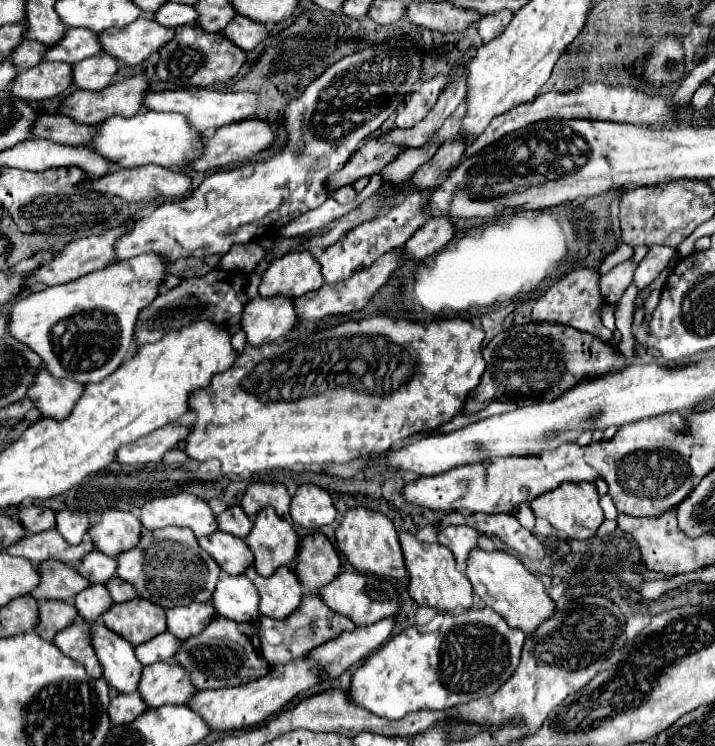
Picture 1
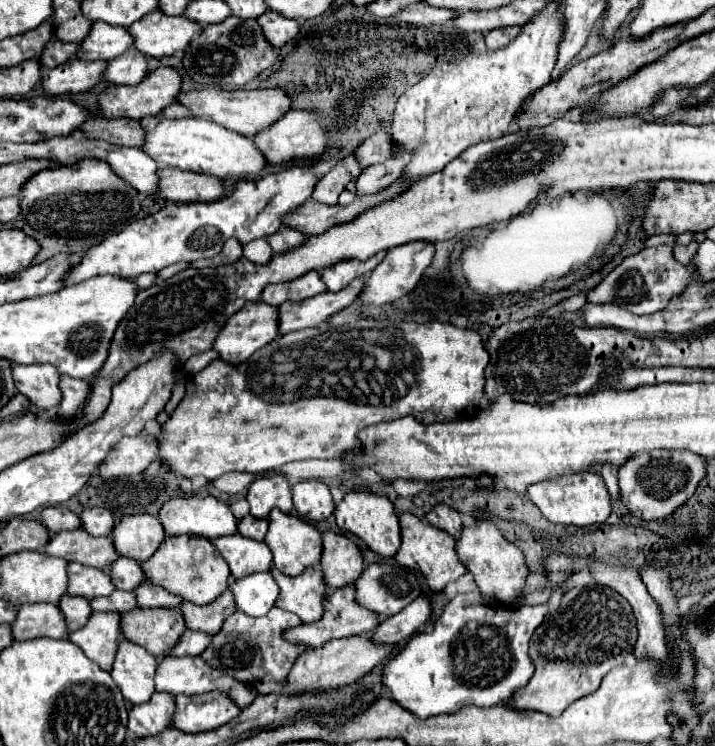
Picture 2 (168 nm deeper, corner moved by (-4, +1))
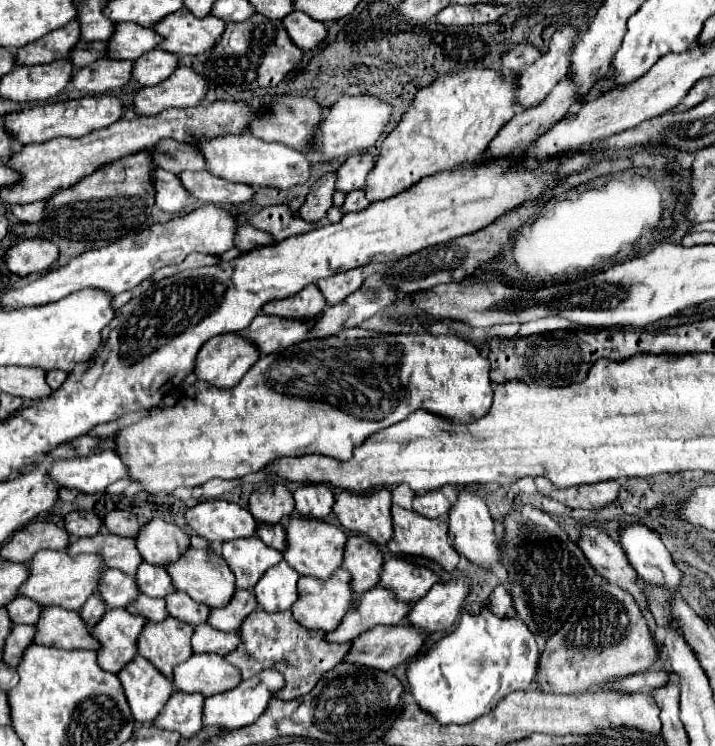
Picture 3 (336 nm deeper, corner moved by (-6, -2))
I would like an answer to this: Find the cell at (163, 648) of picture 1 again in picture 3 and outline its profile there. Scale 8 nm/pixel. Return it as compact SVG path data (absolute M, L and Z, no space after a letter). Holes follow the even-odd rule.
M202 623L194 629L194 639L192 639L194 653L226 655L236 645L238 645L238 633L222 633L212 629L208 623Z

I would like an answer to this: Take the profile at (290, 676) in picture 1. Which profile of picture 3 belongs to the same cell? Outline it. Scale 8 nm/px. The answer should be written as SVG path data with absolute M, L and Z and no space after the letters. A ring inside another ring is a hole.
M376 625L352 641L352 647L346 653L344 661L378 671L390 671L406 659L414 657L420 651L424 639L426 635L410 625Z

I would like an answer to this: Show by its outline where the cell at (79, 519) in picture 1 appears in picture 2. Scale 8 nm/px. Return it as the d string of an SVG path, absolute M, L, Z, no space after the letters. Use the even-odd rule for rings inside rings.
M106 508L84 510L80 514L80 518L82 518L82 528L90 536L110 536L112 534L112 528L116 524L112 510L106 510Z

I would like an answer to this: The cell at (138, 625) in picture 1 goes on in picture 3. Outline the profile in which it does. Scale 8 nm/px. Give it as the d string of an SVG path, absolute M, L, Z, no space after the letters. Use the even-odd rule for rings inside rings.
M168 617L158 623L146 621L142 633L138 635L136 649L148 661L152 661L158 671L170 677L172 667L186 661L192 655L190 647L192 631L194 631L192 625L182 623L174 617Z

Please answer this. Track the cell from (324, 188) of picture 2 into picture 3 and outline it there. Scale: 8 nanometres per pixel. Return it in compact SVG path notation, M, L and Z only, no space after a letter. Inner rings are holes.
M326 173L322 175L306 195L306 203L300 207L302 217L310 221L322 221L332 207L332 195L336 191L336 173Z

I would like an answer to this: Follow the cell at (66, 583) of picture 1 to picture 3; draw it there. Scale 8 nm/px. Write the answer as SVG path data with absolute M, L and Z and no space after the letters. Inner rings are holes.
M104 569L100 577L102 579L96 585L96 593L110 609L126 607L126 603L130 603L130 599L138 595L138 587L134 587L132 575L124 575L118 569Z

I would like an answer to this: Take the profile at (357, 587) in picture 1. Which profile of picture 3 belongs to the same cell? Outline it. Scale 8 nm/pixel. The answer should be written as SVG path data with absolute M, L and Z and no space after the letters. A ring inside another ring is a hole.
M390 557L384 561L378 587L390 589L398 601L414 603L422 599L436 581L438 577L430 569L414 565L406 559Z

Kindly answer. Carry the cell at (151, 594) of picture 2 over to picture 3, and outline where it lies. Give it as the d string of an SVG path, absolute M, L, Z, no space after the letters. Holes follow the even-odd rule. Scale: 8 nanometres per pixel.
M170 593L164 597L166 601L166 611L168 615L184 621L184 623L190 623L190 625L200 625L200 623L206 623L208 619L208 611L210 607L202 605L202 603L196 603L194 599L190 599L186 593Z

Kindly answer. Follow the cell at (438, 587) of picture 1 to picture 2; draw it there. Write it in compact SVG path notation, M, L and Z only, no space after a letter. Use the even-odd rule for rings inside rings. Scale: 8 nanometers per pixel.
M410 512L400 514L400 528L402 528L402 544L394 556L396 562L406 568L420 570L426 576L426 582L432 590L436 590L436 592L444 590L444 586L450 580L456 580L466 572L464 564L460 564L460 560L456 556L452 536L448 536L446 532L440 532L438 528L432 528L432 524L420 520L418 516L414 516Z

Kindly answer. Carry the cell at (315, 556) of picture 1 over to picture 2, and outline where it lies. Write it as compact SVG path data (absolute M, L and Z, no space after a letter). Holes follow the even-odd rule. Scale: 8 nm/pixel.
M324 532L322 572L328 586L352 586L360 578L364 566L362 552L350 538L336 532Z

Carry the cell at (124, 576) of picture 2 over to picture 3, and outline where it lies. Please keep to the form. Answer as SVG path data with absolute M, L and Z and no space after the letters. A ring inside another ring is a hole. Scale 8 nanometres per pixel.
M140 563L136 571L136 585L140 593L150 597L166 597L172 591L176 591L164 567L156 567L150 563Z

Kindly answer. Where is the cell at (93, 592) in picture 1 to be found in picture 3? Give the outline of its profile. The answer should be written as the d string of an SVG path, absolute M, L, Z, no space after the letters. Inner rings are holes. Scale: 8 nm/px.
M138 595L128 607L126 607L132 615L140 615L148 621L162 621L166 617L166 603L164 599L152 599L146 595Z

